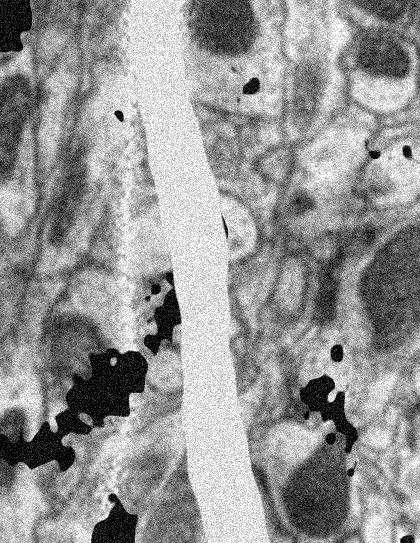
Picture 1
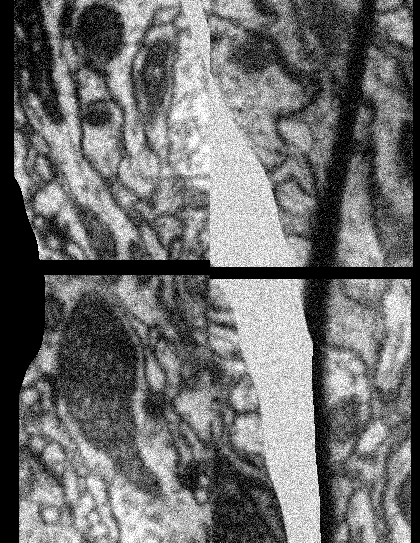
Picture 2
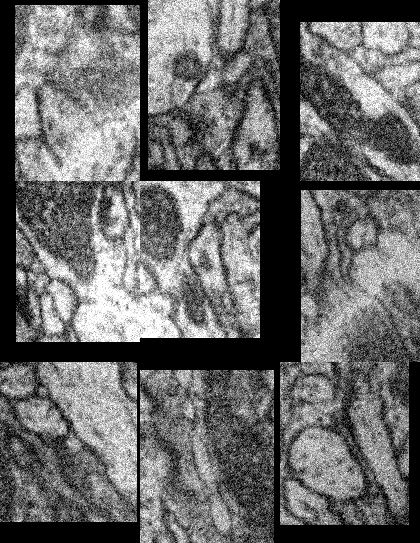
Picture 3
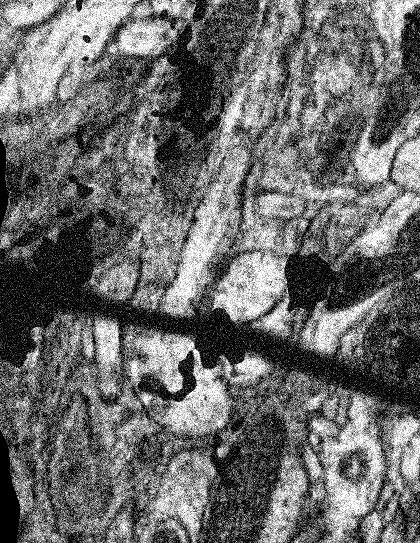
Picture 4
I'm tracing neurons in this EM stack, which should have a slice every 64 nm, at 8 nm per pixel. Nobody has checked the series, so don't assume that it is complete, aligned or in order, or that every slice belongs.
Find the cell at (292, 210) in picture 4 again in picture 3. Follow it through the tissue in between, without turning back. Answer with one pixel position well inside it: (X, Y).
(317, 390)

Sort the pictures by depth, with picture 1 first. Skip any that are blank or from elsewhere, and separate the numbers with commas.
1, 2, 3, 4

